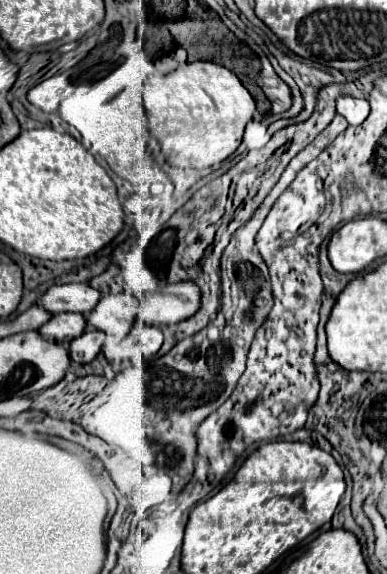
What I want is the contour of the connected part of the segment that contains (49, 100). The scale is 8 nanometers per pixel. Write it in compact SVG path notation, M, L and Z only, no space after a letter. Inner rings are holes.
M53 75L51 79L45 79L43 83L29 89L27 99L31 105L43 109L45 113L55 113L59 103L73 93L73 85L69 77L65 75Z

